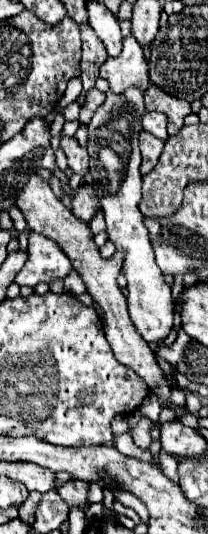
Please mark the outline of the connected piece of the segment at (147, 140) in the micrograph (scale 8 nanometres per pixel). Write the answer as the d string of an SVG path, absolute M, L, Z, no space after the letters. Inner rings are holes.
M140 131L140 153L142 153L142 165L140 165L140 173L146 175L148 171L152 171L152 167L156 165L160 153L162 153L162 147L164 147L164 141L156 139L154 135L148 135L146 131Z

